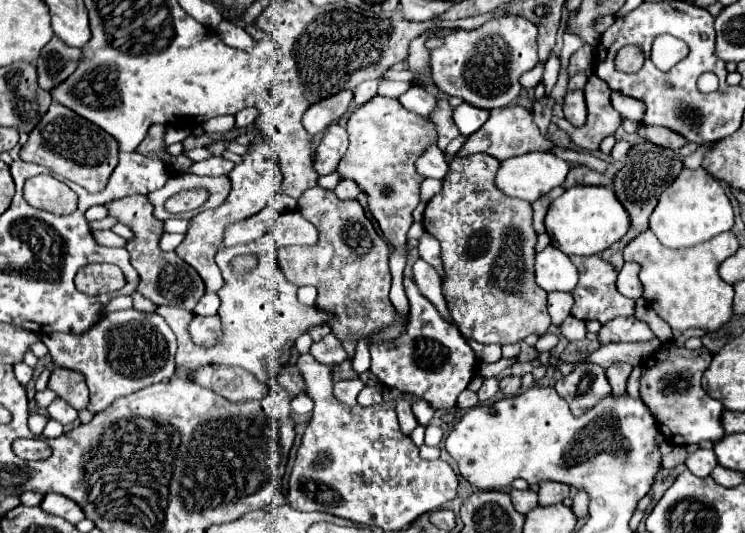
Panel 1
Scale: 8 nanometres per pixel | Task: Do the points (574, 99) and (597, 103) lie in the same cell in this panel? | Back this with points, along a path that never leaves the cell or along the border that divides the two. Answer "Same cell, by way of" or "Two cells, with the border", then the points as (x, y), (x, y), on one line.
Two cells, with the border (564, 117), (569, 121), (569, 124), (572, 124), (574, 127), (581, 127), (587, 121), (587, 103), (585, 100), (585, 93), (583, 91)

